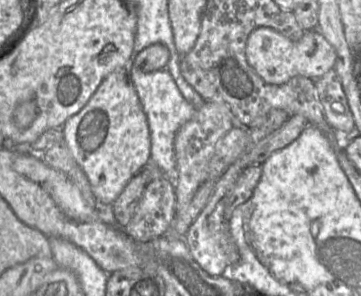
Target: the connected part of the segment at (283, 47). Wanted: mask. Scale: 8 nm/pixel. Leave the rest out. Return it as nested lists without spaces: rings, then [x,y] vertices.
[[[262,26],[248,36],[246,57],[267,84],[281,85],[295,76],[320,78],[334,67],[337,55],[334,47],[317,30],[306,31],[299,41],[292,41],[276,30]]]

